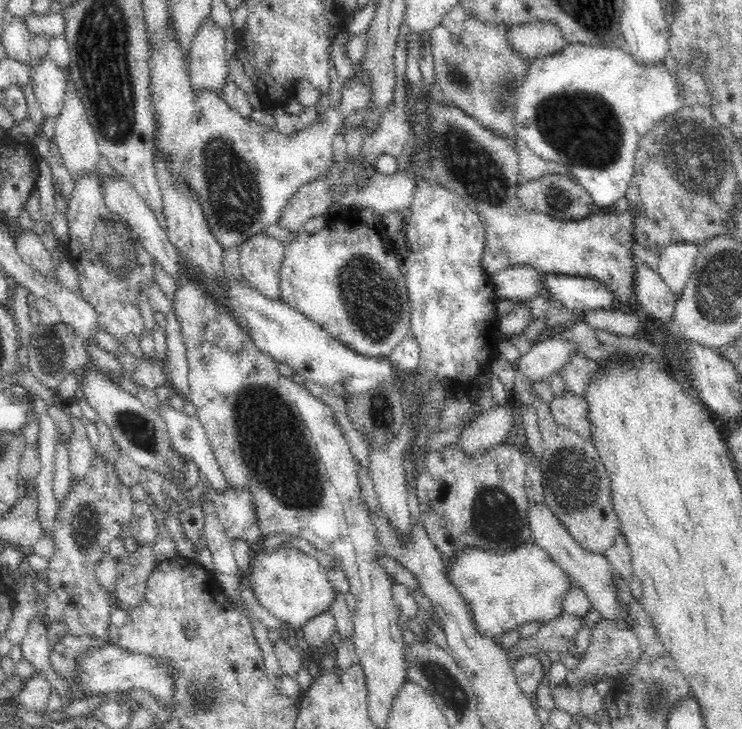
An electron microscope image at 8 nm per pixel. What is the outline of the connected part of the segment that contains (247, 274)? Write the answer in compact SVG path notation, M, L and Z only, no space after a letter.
M258 233L246 238L238 248L241 272L250 287L266 297L281 299L280 270L285 243Z

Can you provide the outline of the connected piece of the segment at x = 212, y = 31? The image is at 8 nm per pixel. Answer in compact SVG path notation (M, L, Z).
M209 16L191 44L189 80L196 95L210 91L223 95L230 78L225 44L224 30Z

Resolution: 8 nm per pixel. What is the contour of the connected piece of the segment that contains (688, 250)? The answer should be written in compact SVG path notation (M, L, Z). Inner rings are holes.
M705 242L669 244L659 254L659 266L656 270L677 298L683 294L683 289L694 272L697 254L704 245Z

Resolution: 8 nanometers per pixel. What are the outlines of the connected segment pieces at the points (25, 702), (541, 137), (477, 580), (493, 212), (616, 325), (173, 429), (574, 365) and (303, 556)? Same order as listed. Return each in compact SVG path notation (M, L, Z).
M35 673L22 683L22 688L16 688L16 691L10 696L11 700L26 707L26 710L34 713L44 712L50 692L53 690L48 679L41 673Z
M569 44L563 48L558 54L536 57L528 59L530 70L526 74L526 78L517 85L517 93L515 101L517 102L517 111L515 112L515 131L517 136L525 140L527 147L534 151L542 160L552 163L560 163L566 167L576 178L578 182L591 194L596 206L611 206L624 198L627 188L634 174L635 154L638 150L637 144L639 140L646 136L661 120L674 116L682 107L694 106L695 100L692 93L685 89L685 96L678 90L676 84L676 76L672 72L668 72L668 68L664 66L664 60L660 62L637 62L629 47L619 48L616 45L602 47L590 46L584 44Z
M532 540L509 552L502 553L487 552L478 548L464 548L460 552L460 556L455 560L448 560L448 563L453 563L451 567L447 568L449 579L468 601L478 632L497 640L504 632L514 630L525 622L541 622L542 625L545 625L560 615L564 615L565 596L572 587L576 587L571 576L568 576L562 567L556 564L552 557Z
M416 90L416 100L406 102L406 117L410 123L413 156L410 164L402 171L410 171L414 186L422 181L434 182L452 192L455 192L464 202L473 208L483 222L485 234L485 251L482 265L488 275L500 273L514 265L534 266L544 272L567 276L594 277L616 293L618 301L627 302L633 296L633 275L635 272L635 258L632 256L632 242L634 213L628 210L624 213L593 214L582 220L563 221L552 218L539 210L531 210L517 195L518 177L520 174L519 159L516 150L506 138L492 133L478 122L473 116L466 114L461 108L450 103L443 106L439 98L434 98L428 91Z
M586 311L584 312L583 320L589 324L593 330L602 328L605 332L610 332L614 335L632 336L638 335L643 328L643 323L640 321L640 316L634 314L624 314L621 311Z
M158 404L156 410L167 422L173 447L186 459L197 464L200 474L216 488L218 494L228 490L230 486L220 470L208 435L197 416L186 416L183 412L162 404Z
M574 355L571 361L561 370L561 375L564 382L567 382L572 394L586 398L588 385L601 371L599 366L600 363L583 355Z
M258 544L254 547L246 576L255 598L286 627L301 628L312 616L331 608L334 600L334 588L326 570L315 557L294 548L266 551Z

